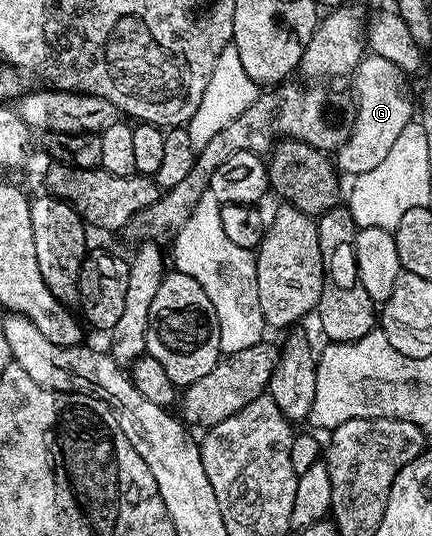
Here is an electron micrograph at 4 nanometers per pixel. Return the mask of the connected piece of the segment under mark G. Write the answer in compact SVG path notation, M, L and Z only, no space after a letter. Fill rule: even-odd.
M373 52L362 57L358 63L357 72L352 78L353 89L357 92L357 113L355 109L351 121L353 133L335 153L335 165L342 174L356 175L379 167L379 163L387 159L387 151L391 151L395 139L399 139L399 135L403 135L403 131L414 120L414 102L412 105L397 90L401 79L403 73L391 59L381 58Z

